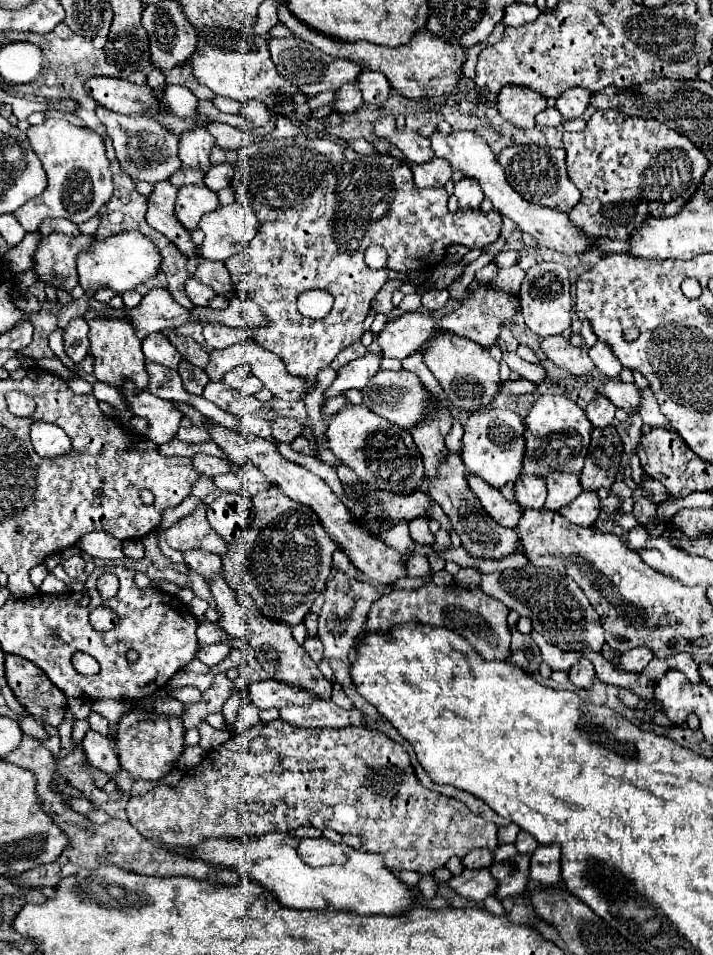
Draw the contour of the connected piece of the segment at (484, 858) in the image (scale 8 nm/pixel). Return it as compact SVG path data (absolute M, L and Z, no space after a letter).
M484 848L472 850L468 856L462 858L464 868L470 868L470 870L476 870L476 868L488 868L492 862L494 862L492 852L490 852L490 850L484 850Z

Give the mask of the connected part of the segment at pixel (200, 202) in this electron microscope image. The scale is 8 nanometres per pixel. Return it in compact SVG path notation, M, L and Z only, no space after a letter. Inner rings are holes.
M186 184L178 190L176 200L176 216L186 230L196 230L202 214L212 212L218 208L218 196L206 186Z

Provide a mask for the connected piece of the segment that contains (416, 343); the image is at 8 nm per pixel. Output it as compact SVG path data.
M406 312L388 322L378 336L378 344L388 358L406 358L418 352L436 334L436 320L430 312Z

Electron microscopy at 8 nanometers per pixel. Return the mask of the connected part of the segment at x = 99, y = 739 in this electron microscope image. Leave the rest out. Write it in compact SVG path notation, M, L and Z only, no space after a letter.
M90 730L82 740L82 750L86 752L90 764L108 774L110 778L116 778L120 774L122 766L118 762L116 750L112 748L112 742L106 736Z

